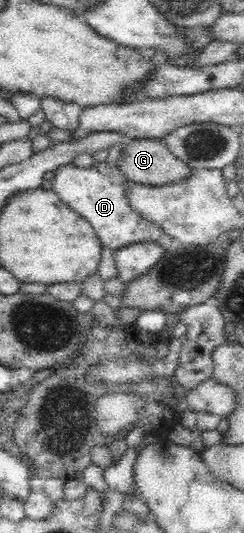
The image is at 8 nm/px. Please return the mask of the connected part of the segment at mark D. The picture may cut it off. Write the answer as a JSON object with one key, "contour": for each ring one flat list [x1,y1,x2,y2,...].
{"contour":[[74,163,58,167,48,176,51,182,51,190,70,210,80,215,97,233,99,241,116,252,122,247,132,243,153,242,162,235,162,230,154,223,147,223,131,211,127,201,125,201,125,184,131,182,126,180,126,176,120,172,116,165,94,165,91,168,81,168]]}

